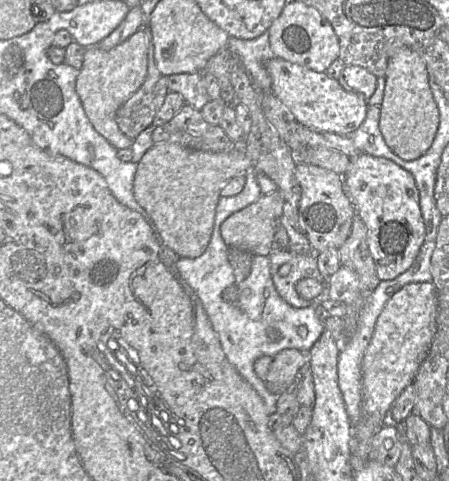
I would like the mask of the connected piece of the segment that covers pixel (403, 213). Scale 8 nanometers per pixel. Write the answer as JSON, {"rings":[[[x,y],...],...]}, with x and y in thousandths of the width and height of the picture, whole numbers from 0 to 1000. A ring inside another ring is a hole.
{"rings":[[[800,318],[762,366],[791,439],[815,472],[817,509],[846,584],[873,582],[924,541],[947,493],[933,399],[915,360],[880,337]]]}

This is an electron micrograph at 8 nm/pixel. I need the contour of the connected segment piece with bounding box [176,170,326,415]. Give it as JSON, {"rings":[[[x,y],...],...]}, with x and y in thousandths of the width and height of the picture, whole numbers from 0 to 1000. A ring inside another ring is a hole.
{"rings":[[[559,353],[546,360],[546,368],[548,378],[535,401],[523,407],[488,412],[474,484],[459,522],[441,536],[396,536],[392,555],[403,576],[445,622],[470,676],[486,699],[503,744],[530,778],[570,811],[586,830],[597,861],[604,863],[615,857],[619,821],[604,817],[592,807],[590,794],[570,780],[566,753],[581,740],[610,742],[633,726],[661,726],[684,736],[726,682],[704,653],[706,628],[695,628],[693,634],[677,640],[657,640],[624,617],[604,578],[601,547],[595,532],[568,530],[537,518],[512,514],[494,497],[490,482],[494,464],[512,447],[566,422],[584,407],[570,372],[570,358]],[[597,682],[610,682],[624,690],[626,701],[617,711],[604,711],[599,707],[595,699]]]}

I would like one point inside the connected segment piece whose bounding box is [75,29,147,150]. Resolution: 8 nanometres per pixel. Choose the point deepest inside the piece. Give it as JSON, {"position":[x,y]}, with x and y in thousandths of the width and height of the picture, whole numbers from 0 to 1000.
{"position":[241,162]}

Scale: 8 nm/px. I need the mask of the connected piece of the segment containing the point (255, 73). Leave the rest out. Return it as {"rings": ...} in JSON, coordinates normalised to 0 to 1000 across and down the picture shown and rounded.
{"rings":[[[597,62],[557,83],[510,75],[506,102],[532,116],[546,141],[588,191],[601,189],[606,166],[592,143],[592,131],[612,114],[601,98]]]}

